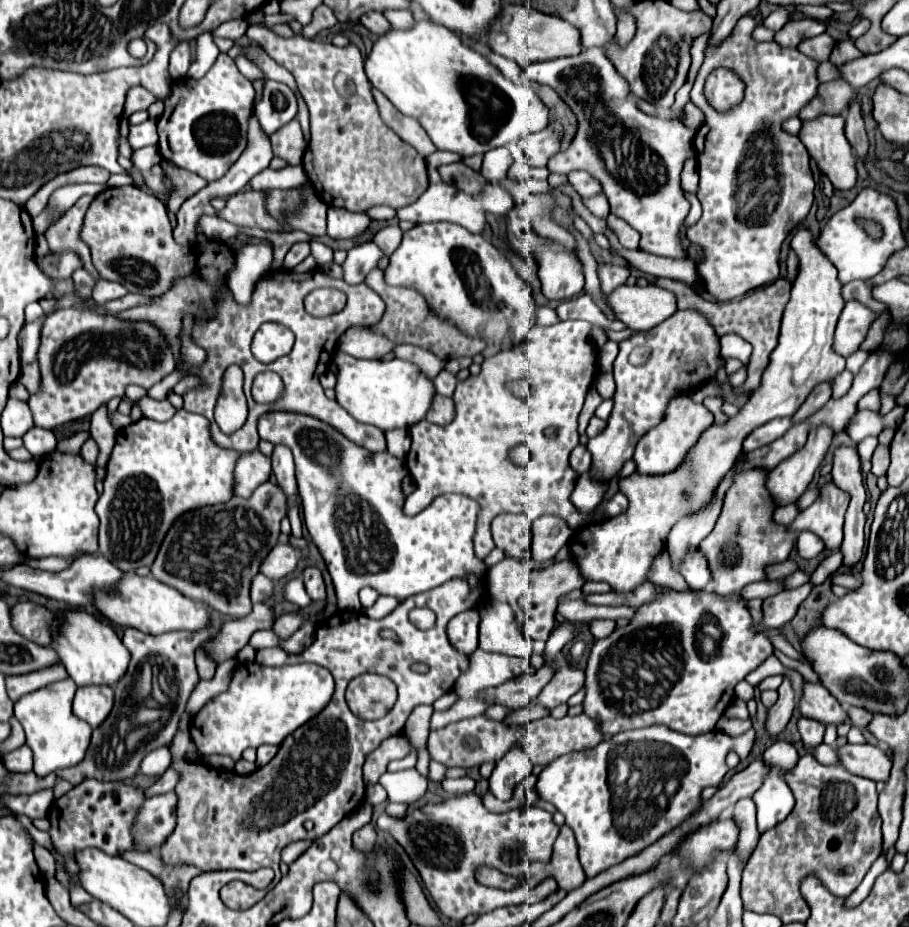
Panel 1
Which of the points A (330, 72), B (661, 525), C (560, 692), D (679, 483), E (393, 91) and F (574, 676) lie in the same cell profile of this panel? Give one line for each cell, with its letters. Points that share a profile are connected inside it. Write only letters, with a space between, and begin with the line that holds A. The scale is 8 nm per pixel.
A
B D
C F
E

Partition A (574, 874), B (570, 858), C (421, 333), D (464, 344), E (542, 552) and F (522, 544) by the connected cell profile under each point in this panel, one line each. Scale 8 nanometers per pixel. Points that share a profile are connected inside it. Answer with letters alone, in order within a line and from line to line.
A B
C D
E
F

